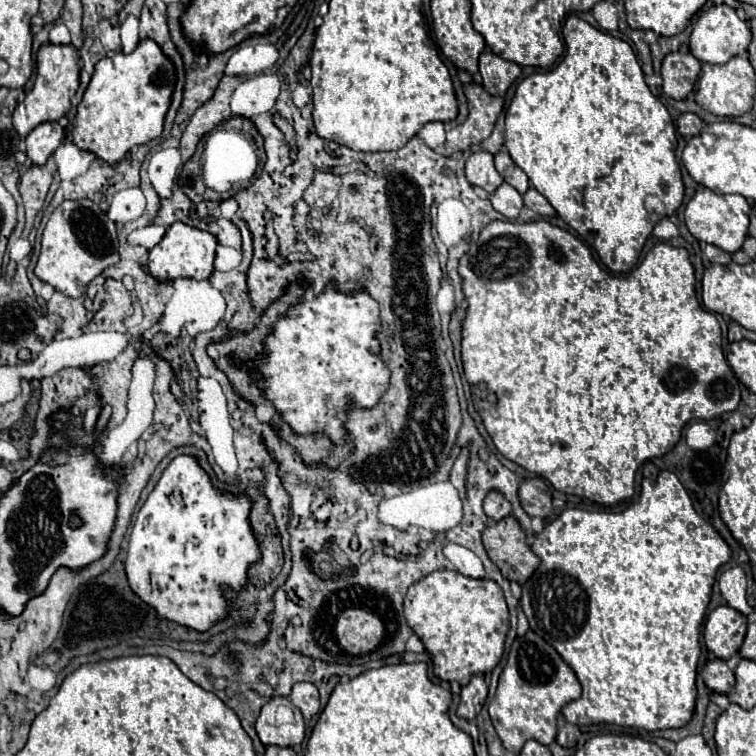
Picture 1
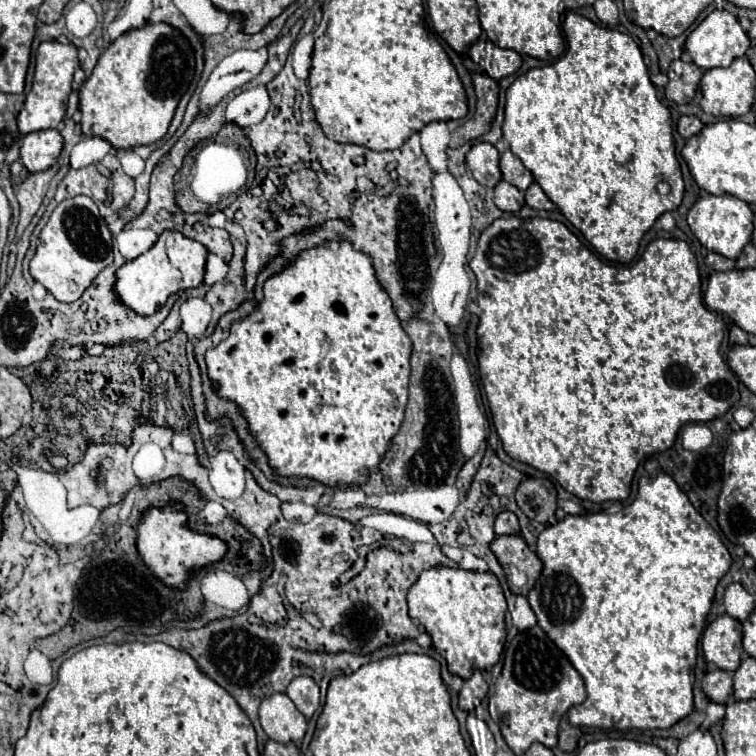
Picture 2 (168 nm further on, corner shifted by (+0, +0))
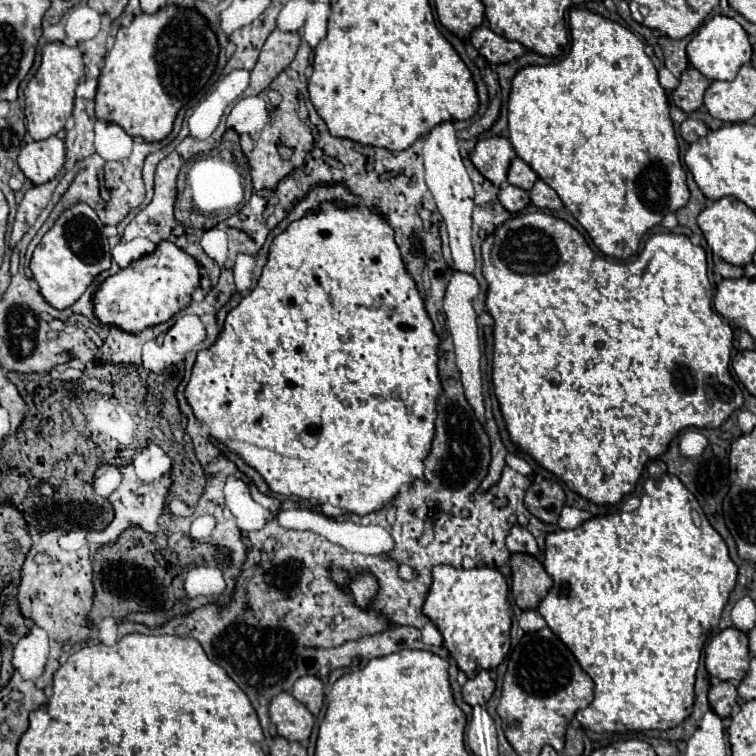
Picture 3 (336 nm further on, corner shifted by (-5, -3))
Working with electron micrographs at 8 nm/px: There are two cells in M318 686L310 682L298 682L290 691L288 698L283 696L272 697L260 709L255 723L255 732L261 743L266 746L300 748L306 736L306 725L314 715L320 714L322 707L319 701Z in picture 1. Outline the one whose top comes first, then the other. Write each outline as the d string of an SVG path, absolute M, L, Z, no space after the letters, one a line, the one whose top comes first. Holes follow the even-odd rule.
M298 682L290 691L288 698L291 703L300 709L300 713L303 714L303 718L306 723L309 723L310 719L314 715L320 714L322 707L320 706L318 686L310 682Z
M272 697L260 709L255 732L266 746L300 748L306 736L306 721L289 698Z

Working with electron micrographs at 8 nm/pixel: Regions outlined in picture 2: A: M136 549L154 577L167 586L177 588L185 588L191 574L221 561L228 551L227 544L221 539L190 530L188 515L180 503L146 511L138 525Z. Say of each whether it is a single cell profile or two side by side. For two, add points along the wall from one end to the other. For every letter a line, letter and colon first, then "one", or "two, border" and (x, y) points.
A: one

